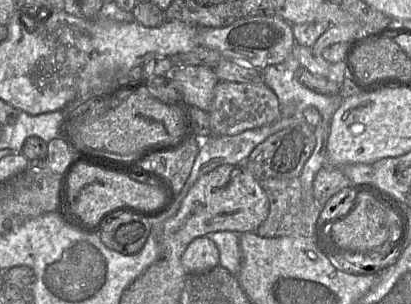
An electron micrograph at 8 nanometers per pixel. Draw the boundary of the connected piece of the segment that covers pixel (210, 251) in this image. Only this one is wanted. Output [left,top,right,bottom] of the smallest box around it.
[181,236,219,273]

